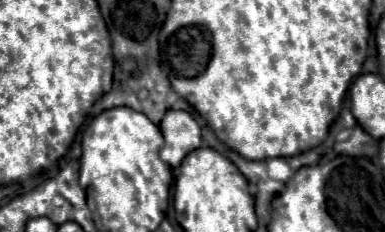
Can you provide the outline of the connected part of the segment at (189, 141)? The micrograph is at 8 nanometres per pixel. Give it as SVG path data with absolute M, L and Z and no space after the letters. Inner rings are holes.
M167 111L159 129L165 137L159 157L171 167L179 167L187 153L201 147L201 129L187 111Z

